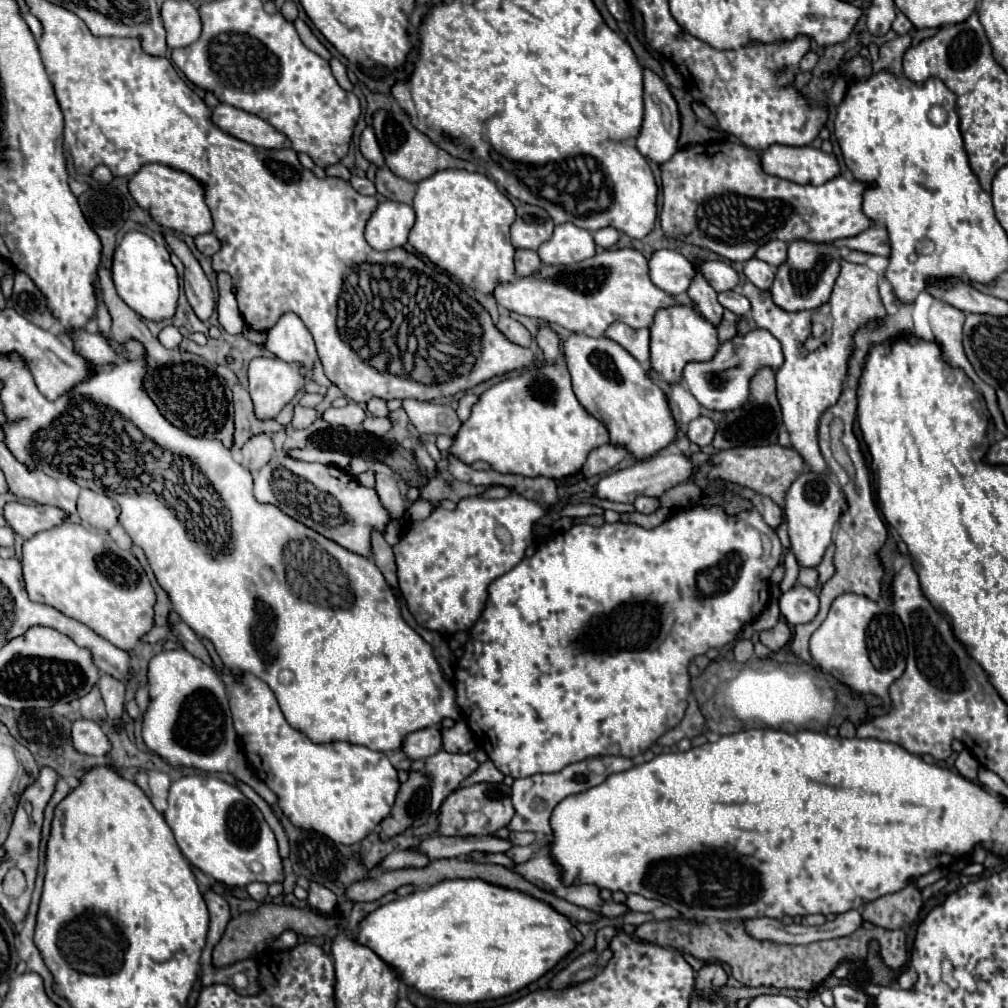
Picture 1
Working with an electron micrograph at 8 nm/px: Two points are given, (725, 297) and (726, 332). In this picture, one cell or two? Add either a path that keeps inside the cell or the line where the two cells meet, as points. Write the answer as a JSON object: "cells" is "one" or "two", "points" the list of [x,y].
{"cells":"two","points":[[725,310],[730,310],[732,311],[732,313],[735,313],[739,317]]}

